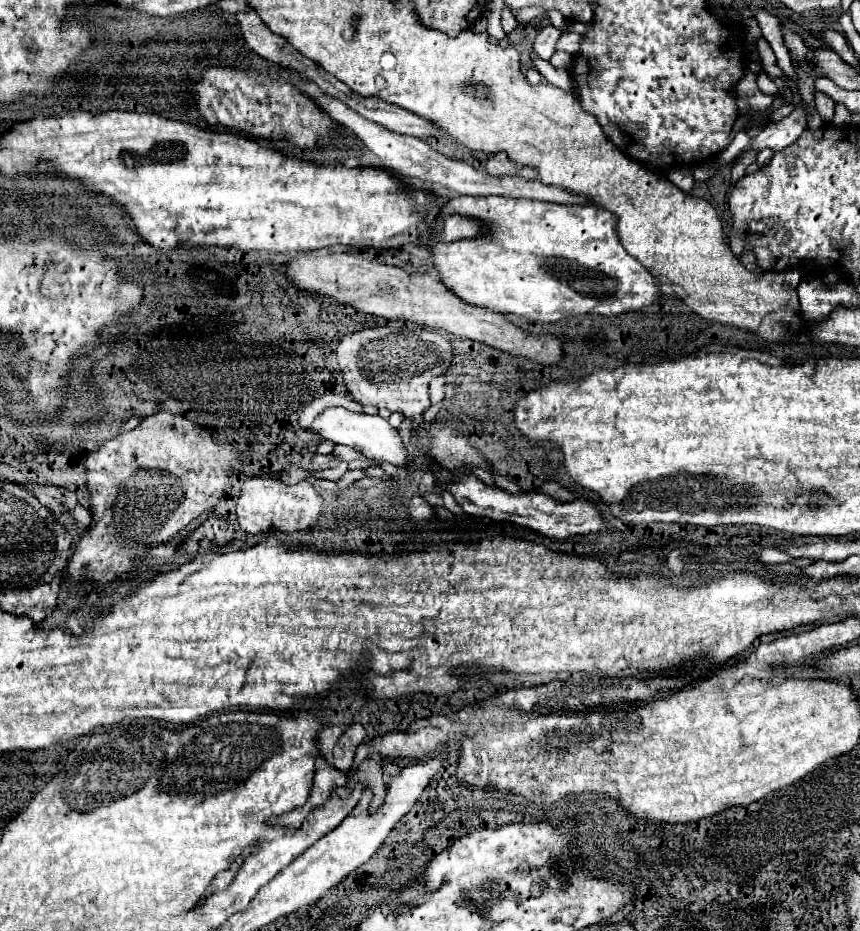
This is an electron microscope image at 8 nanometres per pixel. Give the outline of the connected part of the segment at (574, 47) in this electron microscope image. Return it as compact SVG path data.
M567 32L557 40L557 48L555 50L563 50L563 52L569 52L569 54L575 54L575 52L579 52L579 42L581 42L579 34Z

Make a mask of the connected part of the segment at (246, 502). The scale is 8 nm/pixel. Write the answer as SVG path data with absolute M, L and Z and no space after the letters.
M255 478L243 484L243 492L237 502L237 518L239 518L239 526L251 534L271 532L273 528L283 530L283 532L299 532L319 522L321 508L323 508L323 500L309 482L287 486L287 484L279 484L273 480L269 482L269 480Z

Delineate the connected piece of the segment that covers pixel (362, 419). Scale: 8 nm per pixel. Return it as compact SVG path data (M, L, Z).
M327 408L313 424L313 430L319 432L325 440L331 440L335 444L345 444L355 448L359 454L371 460L389 462L395 466L407 466L407 450L405 444L397 432L385 418L381 416L369 416L365 412L349 412L345 408Z

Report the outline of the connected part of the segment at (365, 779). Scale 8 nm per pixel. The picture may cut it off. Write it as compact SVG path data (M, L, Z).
M367 758L359 764L355 772L357 772L357 778L373 790L375 796L373 796L371 808L377 810L379 804L385 800L385 782L383 782L383 772L381 772L381 762L375 758Z

